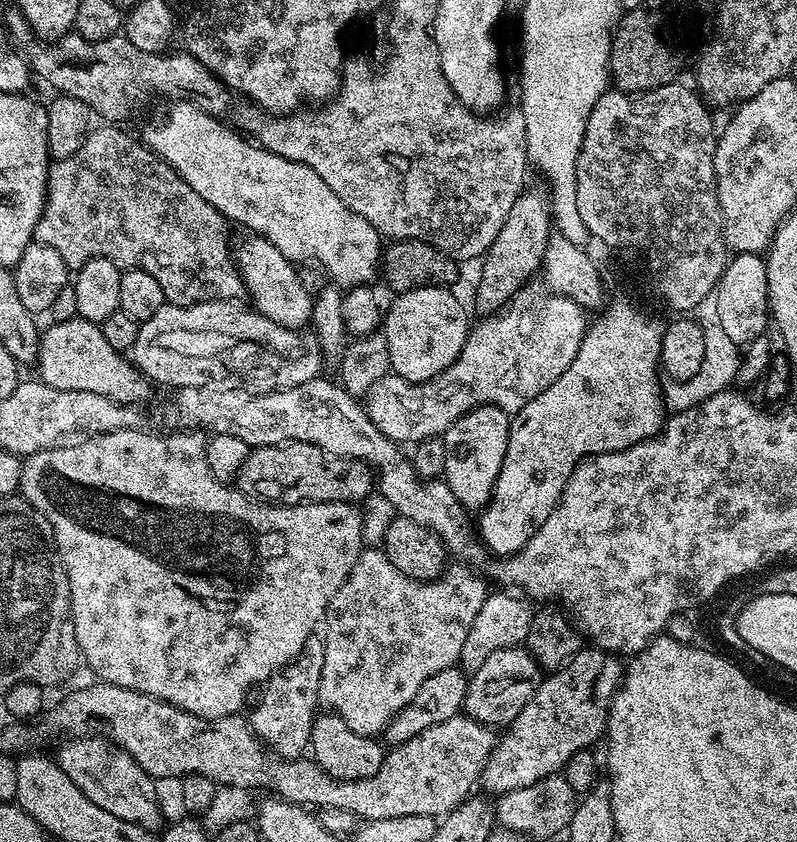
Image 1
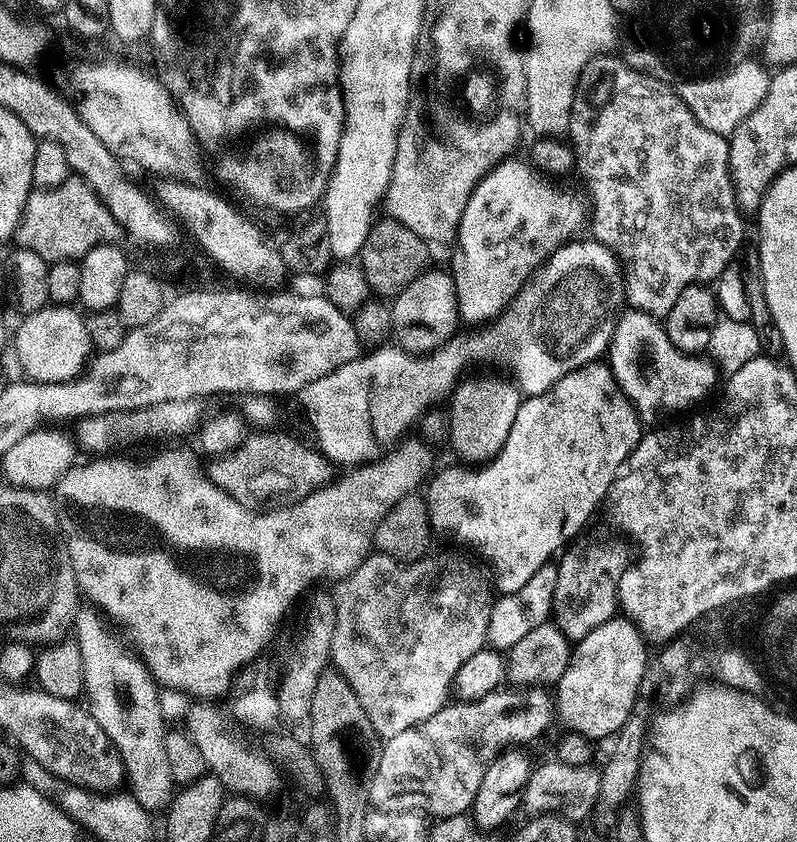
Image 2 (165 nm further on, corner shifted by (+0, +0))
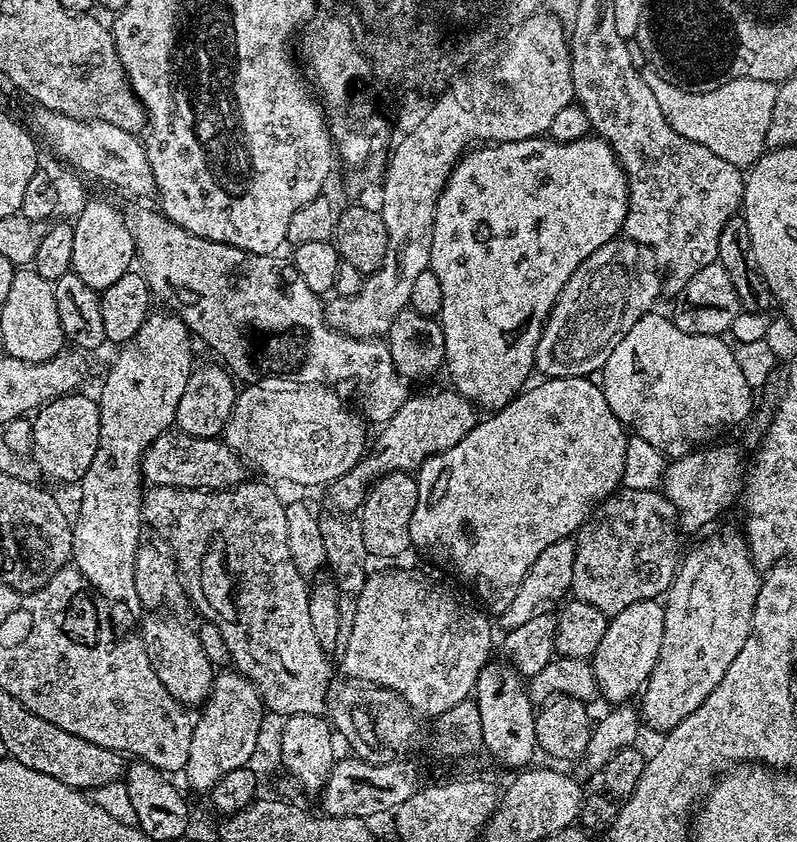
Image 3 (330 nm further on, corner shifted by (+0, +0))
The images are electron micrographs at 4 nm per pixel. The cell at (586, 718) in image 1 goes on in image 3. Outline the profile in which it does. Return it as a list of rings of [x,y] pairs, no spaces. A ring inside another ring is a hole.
[[[643,600],[634,606],[626,606],[626,610],[609,619],[606,634],[602,634],[598,650],[590,657],[599,695],[605,696],[609,705],[629,703],[633,699],[631,696],[635,697],[647,684],[658,662],[658,650],[662,650],[663,629],[664,606],[656,600]]]

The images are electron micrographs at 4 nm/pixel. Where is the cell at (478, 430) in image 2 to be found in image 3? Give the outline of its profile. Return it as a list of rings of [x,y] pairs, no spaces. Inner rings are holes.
[[[533,138],[491,146],[476,146],[456,161],[451,174],[448,175],[447,182],[440,190],[440,197],[436,199],[432,241],[430,242],[430,270],[438,274],[438,282],[442,285],[442,306],[438,319],[444,327],[446,338],[446,354],[444,355],[446,372],[452,375],[451,387],[455,391],[471,400],[477,409],[488,414],[500,411],[513,398],[525,391],[529,383],[527,382],[528,375],[533,375],[536,366],[538,338],[542,334],[546,318],[562,286],[566,286],[570,274],[574,274],[574,270],[578,270],[580,263],[590,258],[594,250],[598,250],[606,242],[615,240],[621,235],[627,209],[628,179],[624,177],[620,163],[616,161],[616,156],[610,150],[608,143],[599,138],[585,138],[578,142],[566,142],[565,144],[547,138]]]

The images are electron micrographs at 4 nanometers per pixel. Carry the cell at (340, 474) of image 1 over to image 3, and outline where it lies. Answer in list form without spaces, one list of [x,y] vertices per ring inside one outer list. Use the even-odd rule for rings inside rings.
[[[179,430],[163,432],[144,452],[140,460],[140,475],[157,488],[203,488],[223,490],[241,483],[245,465],[236,451],[223,439],[198,438]]]

